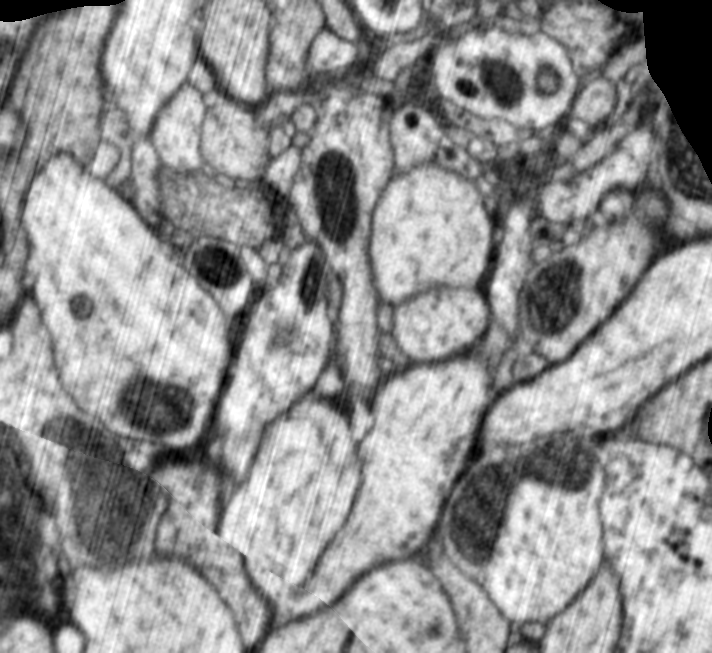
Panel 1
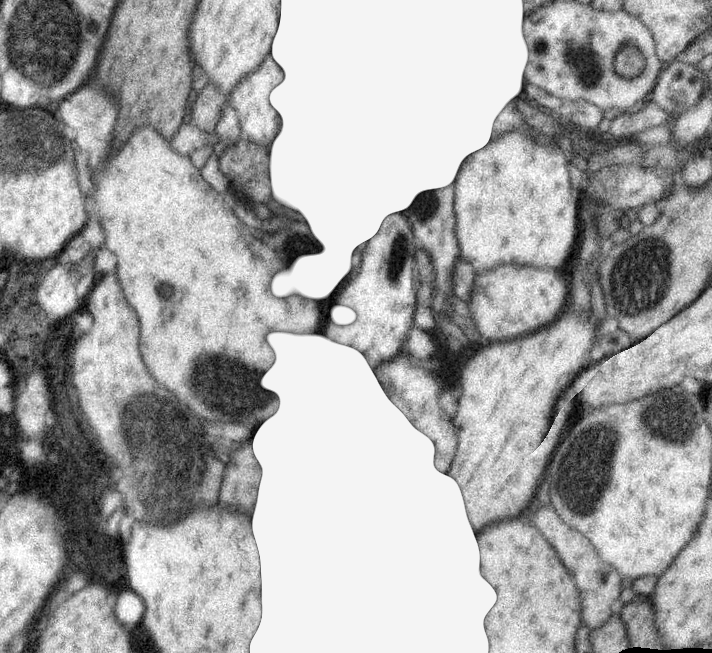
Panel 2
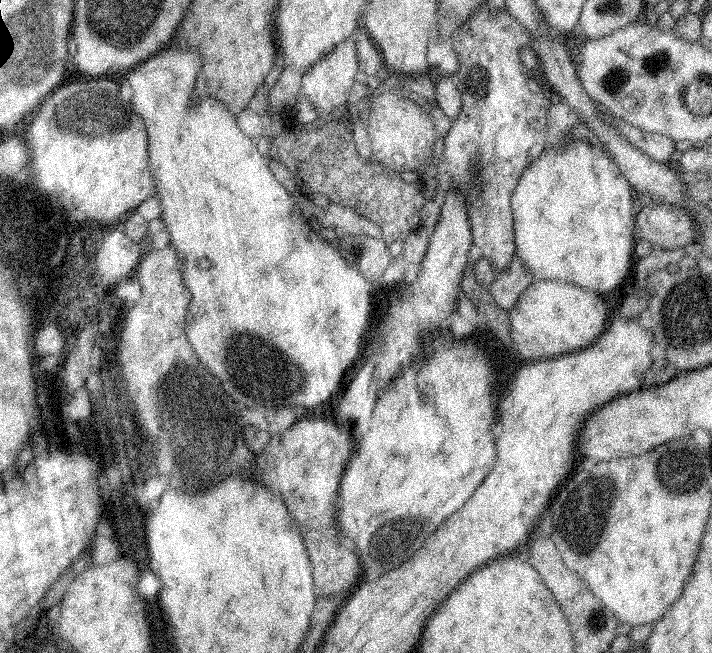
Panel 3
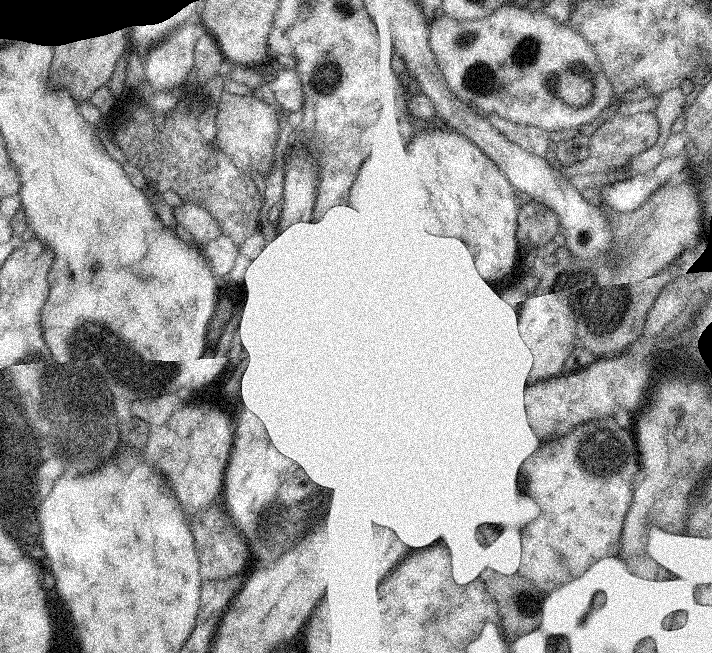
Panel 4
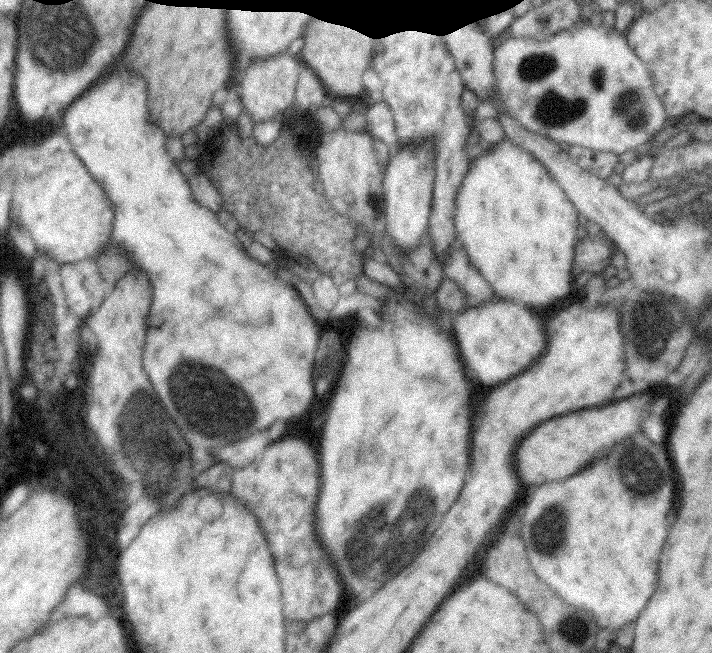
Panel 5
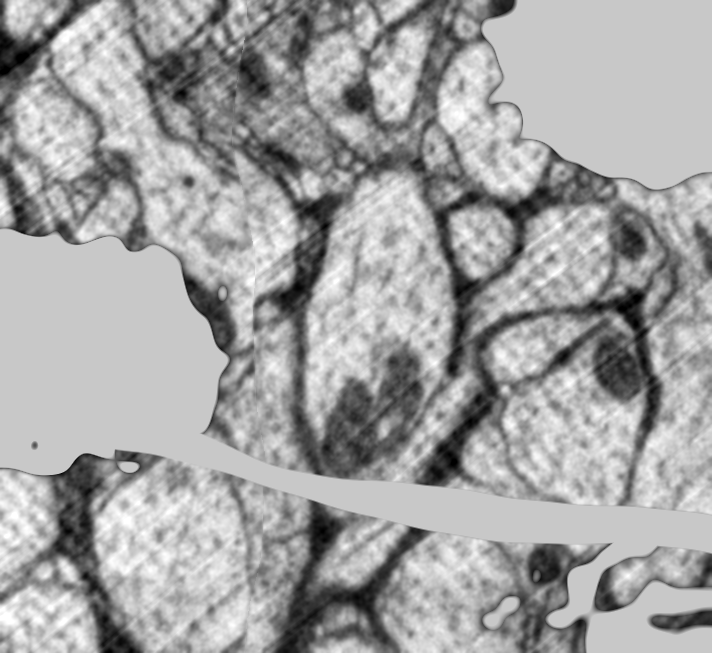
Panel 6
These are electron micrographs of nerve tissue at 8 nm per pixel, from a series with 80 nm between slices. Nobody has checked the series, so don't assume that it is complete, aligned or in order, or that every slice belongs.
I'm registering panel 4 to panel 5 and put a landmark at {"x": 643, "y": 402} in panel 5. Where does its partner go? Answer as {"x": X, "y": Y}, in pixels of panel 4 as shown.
{"x": 602, "y": 374}

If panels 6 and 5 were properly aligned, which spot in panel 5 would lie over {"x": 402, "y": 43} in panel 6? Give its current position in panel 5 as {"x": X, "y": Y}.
{"x": 420, "y": 141}

